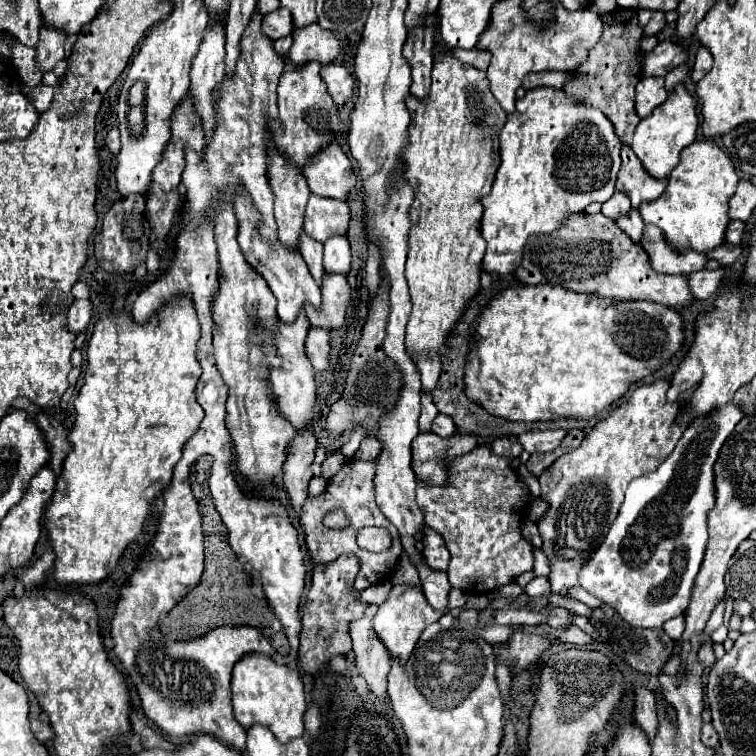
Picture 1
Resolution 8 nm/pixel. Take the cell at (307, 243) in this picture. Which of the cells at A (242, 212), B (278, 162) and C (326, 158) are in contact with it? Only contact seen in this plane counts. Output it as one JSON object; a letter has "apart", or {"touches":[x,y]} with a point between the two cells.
{"A":{"touches":[308,269]},"B":{"touches":[299,241]},"C":"apart"}

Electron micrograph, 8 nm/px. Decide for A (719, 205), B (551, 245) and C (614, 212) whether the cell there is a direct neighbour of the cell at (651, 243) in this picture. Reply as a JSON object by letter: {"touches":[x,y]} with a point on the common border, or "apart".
{"A":{"touches":[668,244]},"B":{"touches":[655,268]},"C":"apart"}

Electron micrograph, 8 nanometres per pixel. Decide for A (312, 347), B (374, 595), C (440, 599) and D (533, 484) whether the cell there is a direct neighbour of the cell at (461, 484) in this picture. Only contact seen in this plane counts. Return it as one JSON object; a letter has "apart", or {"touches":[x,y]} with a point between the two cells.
{"A":"apart","B":"apart","C":{"touches":[448,579]},"D":{"touches":[523,480]}}

